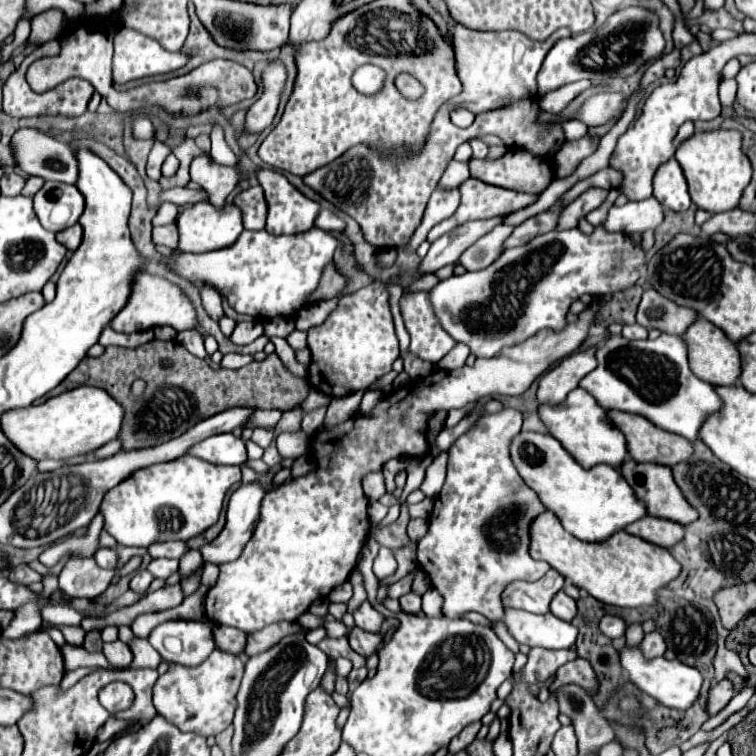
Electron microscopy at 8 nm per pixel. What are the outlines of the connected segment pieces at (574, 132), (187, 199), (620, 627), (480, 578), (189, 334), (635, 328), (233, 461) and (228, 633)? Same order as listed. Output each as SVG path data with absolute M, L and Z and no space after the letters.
M578 120L564 121L562 122L562 127L564 130L565 138L567 140L579 139L584 136L588 131L588 127Z
M171 187L171 189L165 189L159 193L159 201L165 203L175 203L177 207L185 207L185 205L193 205L197 201L203 201L207 199L207 193L205 191L193 191L193 189L187 189L187 187Z
M605 615L599 623L599 629L603 635L607 635L609 639L617 639L617 637L623 637L625 635L625 629L627 629L627 623L621 619L621 617L615 617L615 615Z
M503 407L497 413L481 415L447 451L447 479L441 493L435 497L433 511L429 515L429 531L417 543L417 565L441 593L445 601L443 613L449 619L457 619L467 611L477 611L489 621L501 621L501 591L513 581L537 581L551 569L549 563L535 561L529 555L529 525L545 511L545 505L523 483L509 457L509 443L519 431L521 413L517 409Z
M189 329L189 331L183 331L177 335L177 341L189 351L193 353L195 357L199 359L205 359L207 353L205 353L205 345L203 345L203 335L197 331L197 329Z
M623 325L623 337L627 339L645 339L647 337L647 329L641 327L641 325Z
M233 433L213 435L191 447L187 453L201 457L209 463L223 463L223 465L243 465L247 461L245 443Z
M217 625L213 629L213 637L215 637L217 649L233 651L235 655L239 655L245 649L245 643L247 643L247 635L245 633L237 631L233 627L227 627L227 625Z

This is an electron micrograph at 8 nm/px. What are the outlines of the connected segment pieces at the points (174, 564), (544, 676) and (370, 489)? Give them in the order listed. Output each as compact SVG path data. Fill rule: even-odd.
M153 559L147 565L151 575L157 579L167 579L171 573L177 571L177 567L179 567L179 561L175 561L175 559Z
M533 647L529 651L529 661L523 669L523 673L517 677L517 683L531 683L531 685L539 685L543 681L547 681L551 675L555 675L555 671L573 661L577 657L575 649L559 649L559 651L551 651L551 649L543 649L543 647Z
M369 473L363 479L363 489L369 501L377 501L381 495L385 495L385 481L383 481L383 473Z

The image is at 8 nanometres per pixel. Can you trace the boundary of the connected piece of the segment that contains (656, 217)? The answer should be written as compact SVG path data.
M655 197L643 201L629 201L623 207L611 207L603 227L607 231L621 233L643 233L647 229L657 229L663 223L663 207Z

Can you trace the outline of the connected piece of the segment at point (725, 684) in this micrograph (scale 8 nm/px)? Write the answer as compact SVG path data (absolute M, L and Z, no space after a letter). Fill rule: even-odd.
M723 679L719 681L715 687L709 689L709 697L707 697L707 713L709 715L717 715L733 697L733 685L731 681Z

